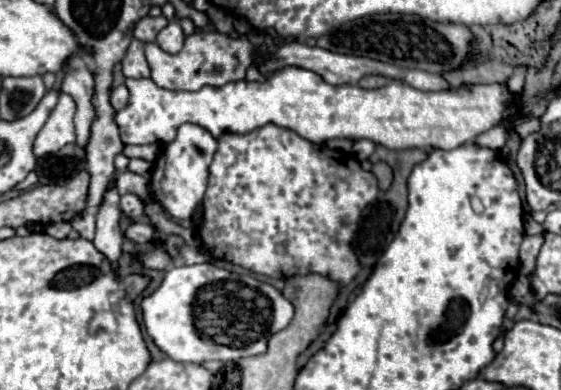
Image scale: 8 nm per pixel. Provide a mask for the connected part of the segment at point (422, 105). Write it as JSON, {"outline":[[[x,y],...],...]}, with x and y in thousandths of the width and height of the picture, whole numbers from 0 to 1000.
{"outline":[[[508,169],[504,179],[483,190],[472,210],[426,205],[426,210],[405,210],[398,221],[362,221],[351,236],[294,231],[294,226],[283,226],[269,200],[251,200],[251,205],[226,200],[223,221],[230,231],[230,262],[219,282],[205,287],[205,318],[212,328],[212,349],[219,369],[298,369],[312,354],[316,328],[330,313],[369,328],[383,354],[394,349],[398,338],[440,344],[462,323],[490,318],[501,328],[515,328],[561,369],[572,369],[586,354],[629,354],[629,359],[654,354],[697,385],[722,385],[722,379],[807,385],[822,369],[847,359],[854,344],[868,338],[882,318],[900,318],[904,328],[918,328],[929,354],[961,333],[961,303],[929,303],[929,297],[918,303],[918,277],[925,256],[918,256],[918,272],[911,282],[900,282],[907,246],[904,246],[900,221],[893,215],[868,215],[868,221],[843,221],[843,226],[818,221],[818,226],[790,231],[790,236],[750,236],[711,205],[697,205],[683,226],[647,231],[629,215],[590,221],[576,210],[569,190],[554,179],[529,174],[529,169]]]}

